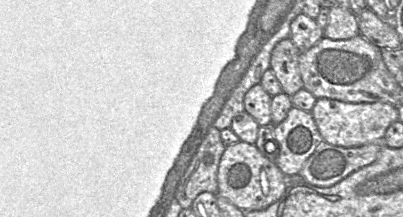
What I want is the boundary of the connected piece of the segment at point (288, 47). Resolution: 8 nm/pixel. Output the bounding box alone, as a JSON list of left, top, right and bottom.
[271,39,303,96]

